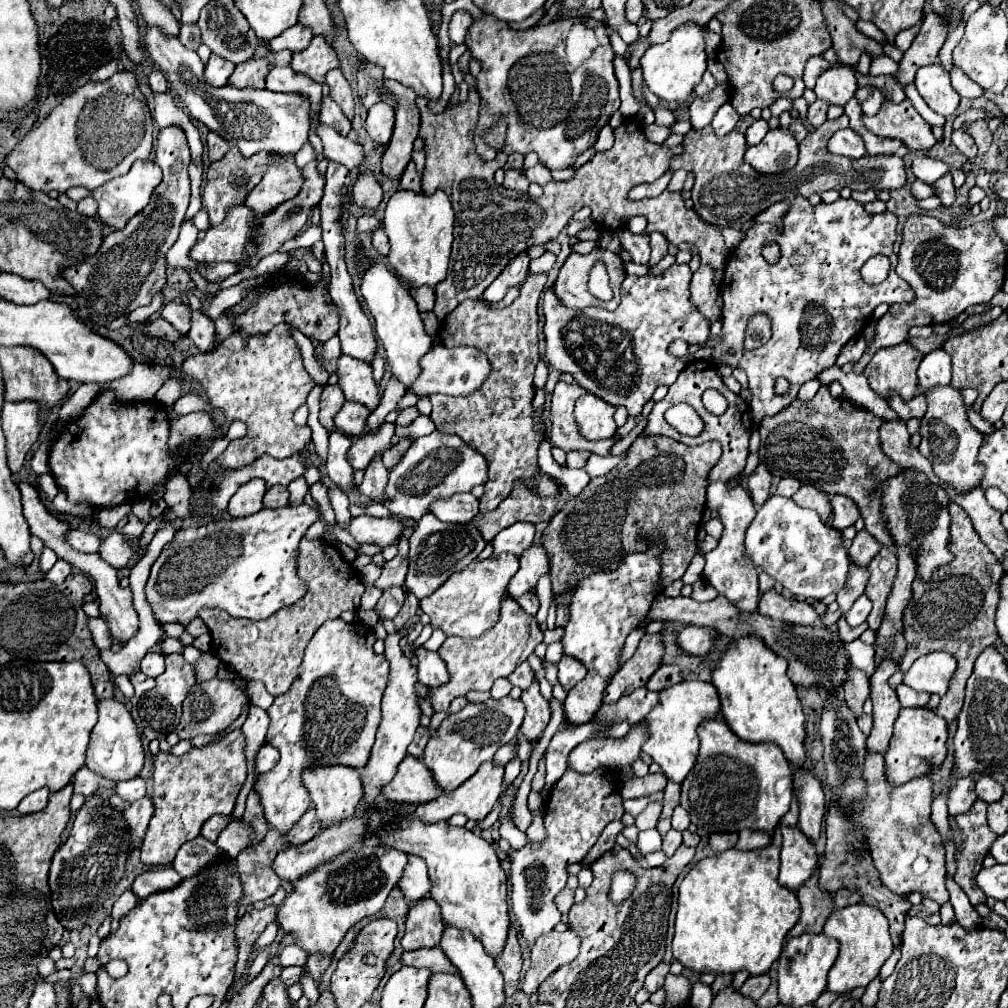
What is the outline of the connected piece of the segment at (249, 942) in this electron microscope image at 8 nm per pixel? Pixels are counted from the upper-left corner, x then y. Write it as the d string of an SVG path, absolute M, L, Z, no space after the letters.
M266 906L262 910L252 908L250 912L246 912L238 926L236 926L236 942L238 942L238 964L236 964L236 978L234 984L230 986L226 1000L232 998L234 994L234 986L236 982L244 976L246 968L248 968L248 960L254 954L254 942L258 940L258 936L264 932L264 928L276 920L276 906Z

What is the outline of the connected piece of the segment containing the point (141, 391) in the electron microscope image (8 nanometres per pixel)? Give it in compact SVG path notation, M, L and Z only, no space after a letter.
M134 364L132 374L128 378L120 378L116 382L108 382L102 388L112 388L124 402L130 402L132 398L144 398L154 400L158 388L170 378L172 366L166 364Z

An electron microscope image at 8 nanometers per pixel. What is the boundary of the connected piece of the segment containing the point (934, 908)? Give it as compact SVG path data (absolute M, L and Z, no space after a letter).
M924 898L920 905L912 906L906 916L918 916L928 924L940 924L940 905Z

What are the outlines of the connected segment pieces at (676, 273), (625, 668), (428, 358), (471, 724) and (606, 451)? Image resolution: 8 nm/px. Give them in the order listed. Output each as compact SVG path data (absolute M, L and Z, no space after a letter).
M672 264L672 266L670 266L666 272L662 272L662 274L626 276L624 282L622 282L622 288L620 288L620 292L622 292L622 302L620 302L620 306L618 306L616 310L612 310L612 312L602 310L602 308L594 308L594 306L588 306L588 308L566 308L566 306L562 306L562 304L554 298L552 288L550 288L550 290L544 294L544 340L546 340L544 360L548 362L548 368L550 368L550 370L558 370L558 372L568 372L568 374L572 374L574 380L576 380L584 390L596 394L598 398L606 400L606 402L612 404L612 406L626 406L628 412L630 412L630 416L640 414L644 402L648 402L648 400L652 398L654 390L656 390L660 384L668 384L668 386L674 384L678 372L684 368L684 360L674 358L674 356L670 356L670 354L666 352L668 344L670 344L672 340L681 339L689 345L700 345L706 344L708 338L710 338L710 324L704 322L704 318L698 314L698 310L694 310L694 306L688 302L688 282L690 282L690 278L692 278L692 270L690 270L688 264Z
M644 634L634 656L620 666L604 690L604 702L618 702L622 696L632 694L636 688L646 686L648 678L656 672L662 660L662 636Z
M434 344L420 364L422 364L422 374L416 380L416 386L412 386L412 392L418 396L430 396L434 392L448 394L448 396L468 396L476 392L492 372L492 366L484 356L484 352L468 346L446 348L444 344Z
M510 696L500 700L490 698L480 704L468 702L466 708L462 708L458 714L448 714L446 720L438 726L436 734L430 736L424 750L424 764L432 770L438 786L444 792L452 792L470 776L474 776L480 764L488 762L500 746L504 746L518 734L524 714L524 702L514 700Z
M558 382L554 392L552 392L552 402L550 402L550 442L562 450L588 450L598 456L610 456L612 446L618 442L616 436L602 440L602 442L592 442L586 440L580 430L576 428L574 420L574 402L576 398L584 394L584 390L578 384L566 384Z

